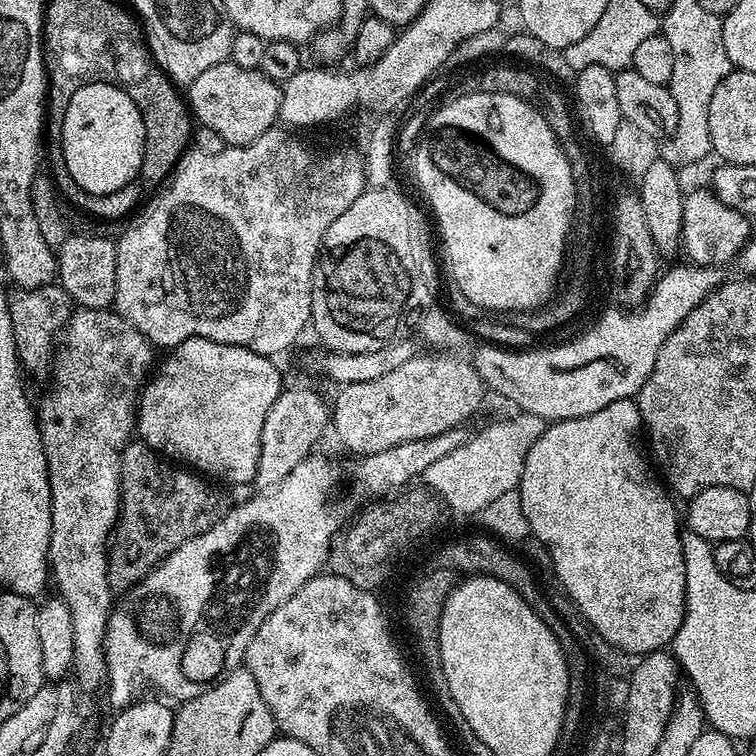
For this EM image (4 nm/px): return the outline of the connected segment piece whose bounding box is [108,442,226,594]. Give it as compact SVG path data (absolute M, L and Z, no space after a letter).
M129 442L120 455L120 517L108 545L108 581L113 593L123 594L140 582L143 576L150 574L178 546L198 538L210 530L224 516L226 503L220 497L215 483L209 482L203 475L165 458L143 442Z

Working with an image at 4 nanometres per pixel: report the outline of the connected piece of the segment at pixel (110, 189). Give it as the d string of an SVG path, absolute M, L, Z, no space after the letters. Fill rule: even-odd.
M88 84L70 98L62 122L61 146L66 170L91 196L112 196L139 177L144 157L144 127L138 106L117 85Z

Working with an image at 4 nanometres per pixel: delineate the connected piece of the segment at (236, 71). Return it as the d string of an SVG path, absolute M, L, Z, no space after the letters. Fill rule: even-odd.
M231 62L210 66L186 88L186 103L199 126L210 126L225 142L235 146L254 142L280 120L282 88L259 68L248 70Z

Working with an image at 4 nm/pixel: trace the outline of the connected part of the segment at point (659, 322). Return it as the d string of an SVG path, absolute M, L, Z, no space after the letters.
M691 262L676 264L665 271L652 287L647 300L635 310L612 306L585 332L577 334L565 344L549 348L525 347L513 350L491 342L480 342L470 352L485 389L505 396L521 412L536 414L547 422L582 418L610 406L610 402L633 399L650 378L662 342L670 338L686 314L694 310L715 288L724 283L726 276L719 268L701 268Z

